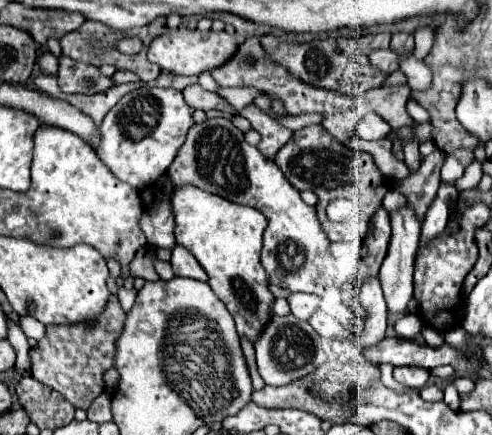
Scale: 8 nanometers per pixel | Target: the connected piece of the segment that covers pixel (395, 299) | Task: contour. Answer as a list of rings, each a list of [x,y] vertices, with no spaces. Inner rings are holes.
[[[410,207],[394,211],[390,219],[392,219],[392,239],[390,239],[388,255],[380,269],[380,283],[382,283],[382,291],[384,291],[388,309],[392,313],[404,313],[404,311],[408,311],[408,301],[412,299],[412,273],[414,273],[414,259],[416,259],[416,251],[418,251],[422,223],[414,217],[414,211]]]

